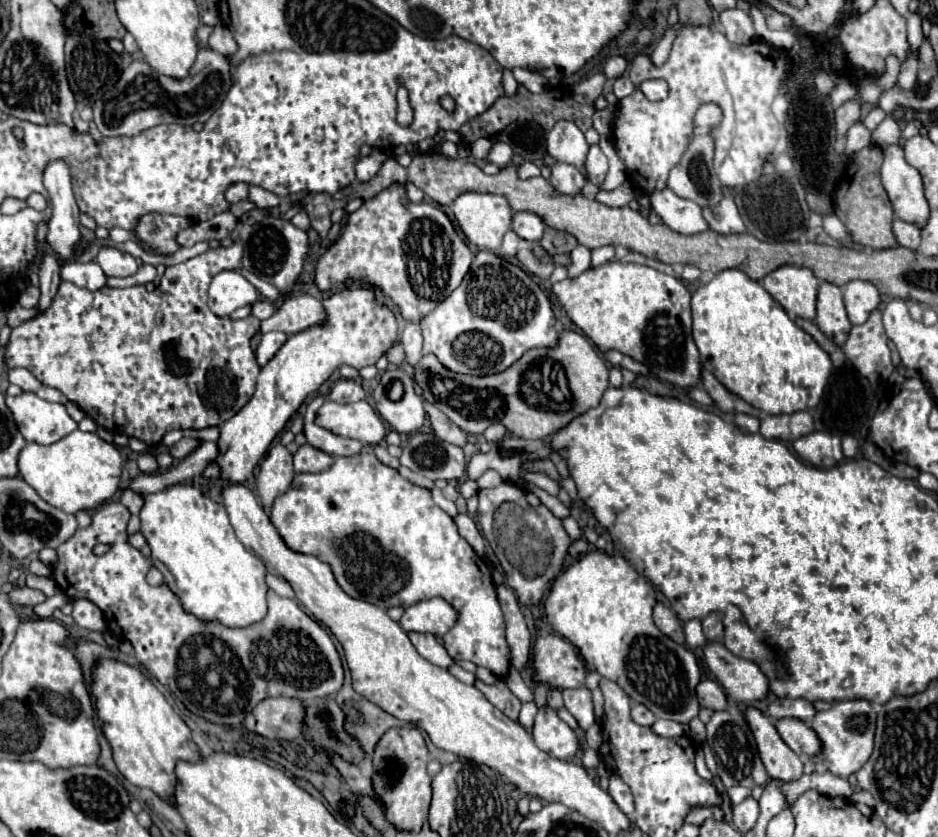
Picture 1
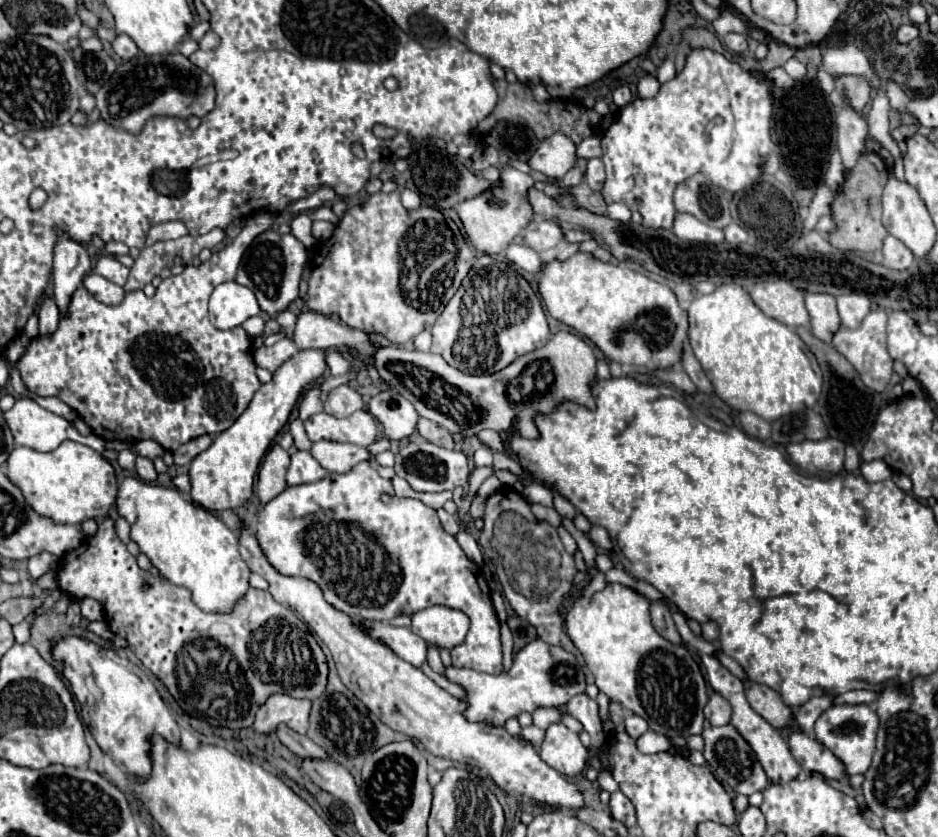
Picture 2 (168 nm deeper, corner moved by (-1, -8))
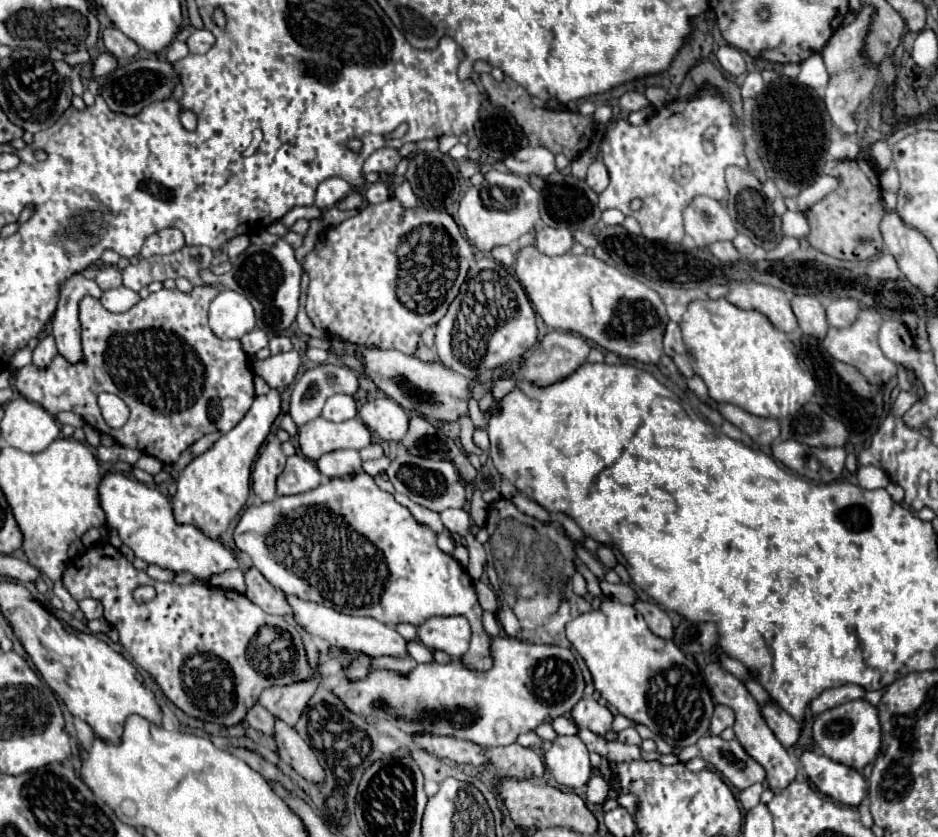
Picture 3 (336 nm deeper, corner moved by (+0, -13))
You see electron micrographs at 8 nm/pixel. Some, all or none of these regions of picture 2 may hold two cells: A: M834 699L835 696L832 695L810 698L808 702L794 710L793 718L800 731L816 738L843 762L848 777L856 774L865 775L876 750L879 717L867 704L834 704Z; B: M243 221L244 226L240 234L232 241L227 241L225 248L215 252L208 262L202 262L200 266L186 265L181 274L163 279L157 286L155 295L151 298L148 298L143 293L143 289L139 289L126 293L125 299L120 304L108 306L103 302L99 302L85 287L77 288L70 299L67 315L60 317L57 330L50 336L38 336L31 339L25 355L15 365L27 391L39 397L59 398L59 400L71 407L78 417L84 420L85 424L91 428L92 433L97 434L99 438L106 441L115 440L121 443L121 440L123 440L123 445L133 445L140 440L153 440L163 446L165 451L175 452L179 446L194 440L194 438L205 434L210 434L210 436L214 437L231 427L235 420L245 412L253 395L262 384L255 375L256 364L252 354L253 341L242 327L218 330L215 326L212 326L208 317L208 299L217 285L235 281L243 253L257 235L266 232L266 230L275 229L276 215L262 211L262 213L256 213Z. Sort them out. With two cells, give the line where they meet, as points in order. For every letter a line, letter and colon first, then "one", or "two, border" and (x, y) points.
A: two, border (834, 704), (813, 723), (814, 736)
B: one

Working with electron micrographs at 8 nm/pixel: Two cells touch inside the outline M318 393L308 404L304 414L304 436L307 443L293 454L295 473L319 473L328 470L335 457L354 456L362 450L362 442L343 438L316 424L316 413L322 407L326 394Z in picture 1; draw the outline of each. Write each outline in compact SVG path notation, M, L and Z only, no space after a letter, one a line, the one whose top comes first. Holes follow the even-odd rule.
M318 393L313 397L303 413L303 433L306 437L307 444L333 457L354 456L354 454L360 453L363 447L362 442L350 438L343 438L316 424L316 413L326 399L326 394L323 393L323 396L320 396L321 394Z
M307 443L297 450L293 454L295 473L319 473L328 470L335 460L335 457Z

